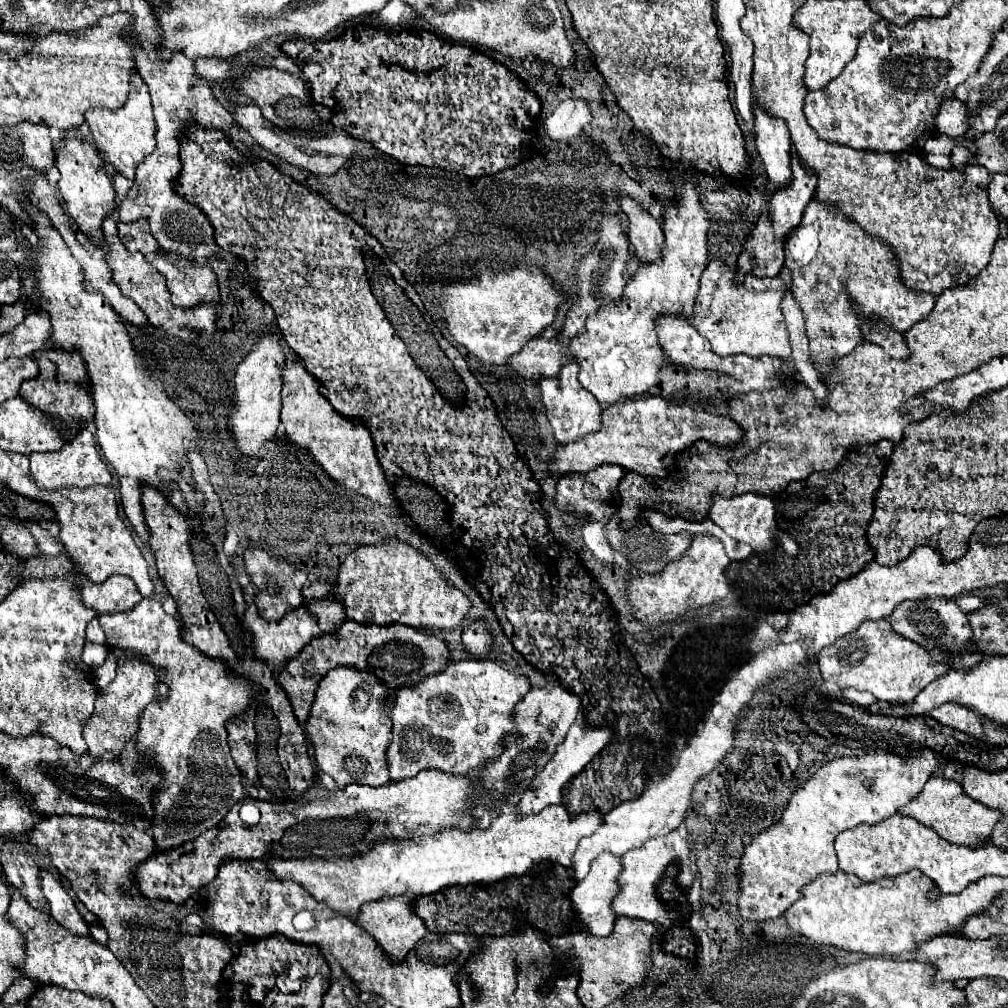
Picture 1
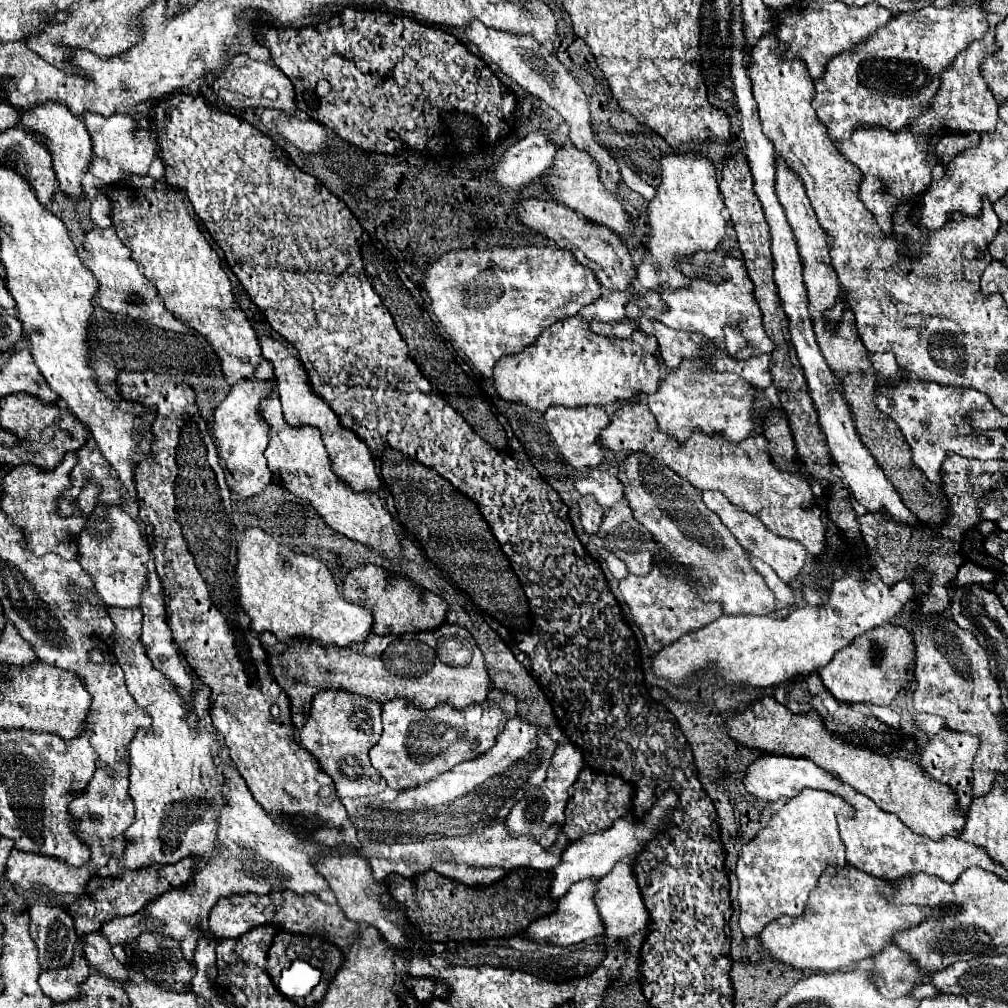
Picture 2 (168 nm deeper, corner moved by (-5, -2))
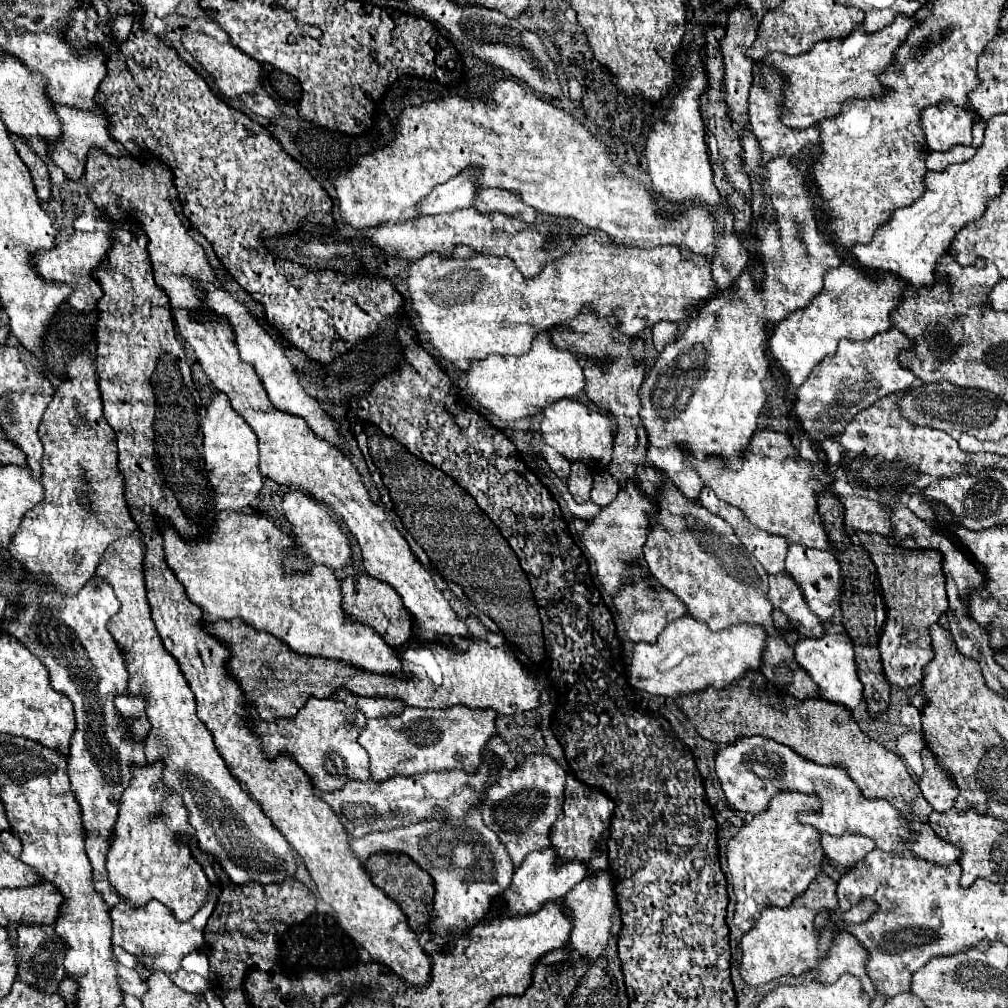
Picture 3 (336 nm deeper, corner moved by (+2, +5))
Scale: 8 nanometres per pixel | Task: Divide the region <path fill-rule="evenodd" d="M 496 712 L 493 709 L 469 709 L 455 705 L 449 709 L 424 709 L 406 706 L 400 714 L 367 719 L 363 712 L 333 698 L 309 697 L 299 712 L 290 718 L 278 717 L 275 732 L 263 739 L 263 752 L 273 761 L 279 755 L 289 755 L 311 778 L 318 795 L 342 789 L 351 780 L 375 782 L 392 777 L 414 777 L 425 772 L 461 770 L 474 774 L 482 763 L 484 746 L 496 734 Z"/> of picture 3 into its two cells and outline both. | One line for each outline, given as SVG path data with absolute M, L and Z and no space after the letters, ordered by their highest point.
M311 696L295 716L277 718L275 732L263 739L263 752L271 761L279 755L292 757L297 766L311 778L311 784L315 787L318 795L337 791L351 780L370 780L369 756L358 740L361 730L367 725L367 721L368 719L365 718L363 712L355 707L349 707L345 703L335 701L333 698L319 699Z
M455 705L445 710L406 706L400 714L368 719L358 740L369 756L370 780L452 770L474 774L482 763L484 746L496 734L496 718L493 709Z

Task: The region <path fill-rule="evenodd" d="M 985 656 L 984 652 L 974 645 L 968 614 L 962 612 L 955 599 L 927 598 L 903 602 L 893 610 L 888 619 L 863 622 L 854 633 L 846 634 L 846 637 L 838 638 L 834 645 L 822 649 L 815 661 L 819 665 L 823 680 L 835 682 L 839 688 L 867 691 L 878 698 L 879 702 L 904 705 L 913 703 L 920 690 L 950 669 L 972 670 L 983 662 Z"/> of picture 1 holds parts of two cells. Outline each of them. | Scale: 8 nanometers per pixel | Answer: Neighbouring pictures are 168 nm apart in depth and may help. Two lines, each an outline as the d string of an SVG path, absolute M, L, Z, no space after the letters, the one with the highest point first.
M927 598L924 600L908 600L897 606L888 621L896 634L911 640L924 649L943 648L950 657L950 669L968 671L983 662L986 656L974 645L974 634L969 624L968 614L962 612L955 599Z
M888 619L863 622L863 625L859 626L854 633L846 634L846 637L838 638L834 645L822 649L822 653L818 654L815 661L819 665L823 680L835 682L842 689L855 688L870 692L878 698L879 702L894 703L895 705L913 703L920 690L925 689L930 682L950 670L948 651L940 647L928 650L923 646L915 645L911 640L896 634Z

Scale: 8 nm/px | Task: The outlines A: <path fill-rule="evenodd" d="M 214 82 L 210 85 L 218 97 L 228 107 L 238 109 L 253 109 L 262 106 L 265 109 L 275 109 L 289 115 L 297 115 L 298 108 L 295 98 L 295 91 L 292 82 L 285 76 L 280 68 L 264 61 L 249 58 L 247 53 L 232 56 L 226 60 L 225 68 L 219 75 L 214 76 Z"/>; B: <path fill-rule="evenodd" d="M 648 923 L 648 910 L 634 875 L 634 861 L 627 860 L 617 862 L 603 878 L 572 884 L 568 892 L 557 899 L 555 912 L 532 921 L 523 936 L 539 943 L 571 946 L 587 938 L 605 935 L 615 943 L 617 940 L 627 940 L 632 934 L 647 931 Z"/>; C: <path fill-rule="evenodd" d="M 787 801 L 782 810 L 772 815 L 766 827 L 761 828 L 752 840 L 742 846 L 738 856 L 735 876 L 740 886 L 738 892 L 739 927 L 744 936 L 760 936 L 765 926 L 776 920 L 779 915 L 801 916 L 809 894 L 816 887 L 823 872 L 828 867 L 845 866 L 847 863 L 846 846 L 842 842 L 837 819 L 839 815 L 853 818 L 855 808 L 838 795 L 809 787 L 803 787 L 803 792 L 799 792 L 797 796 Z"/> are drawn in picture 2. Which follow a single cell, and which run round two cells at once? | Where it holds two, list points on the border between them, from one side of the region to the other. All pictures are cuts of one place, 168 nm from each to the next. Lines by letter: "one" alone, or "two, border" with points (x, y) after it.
A: one
B: two, border (599, 879), (593, 893), (593, 898), (596, 910), (603, 923), (605, 934)
C: one

